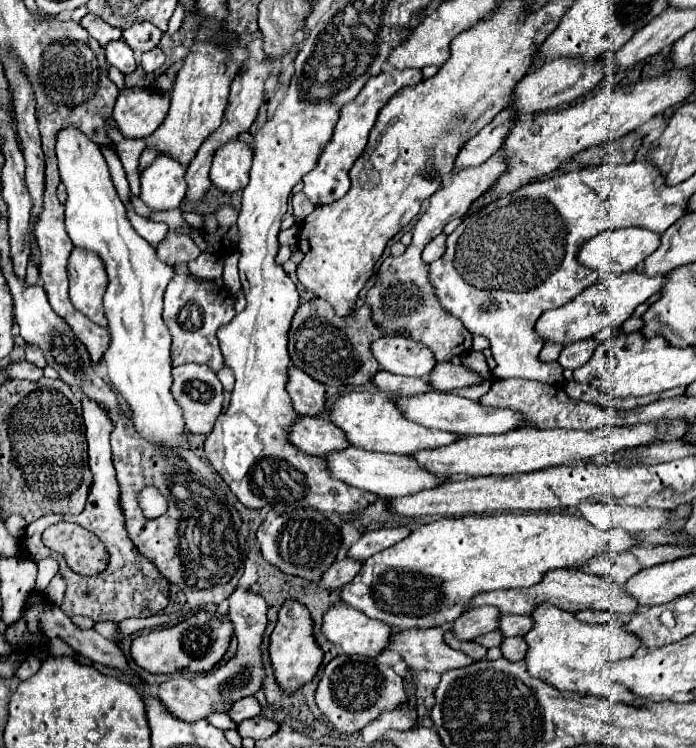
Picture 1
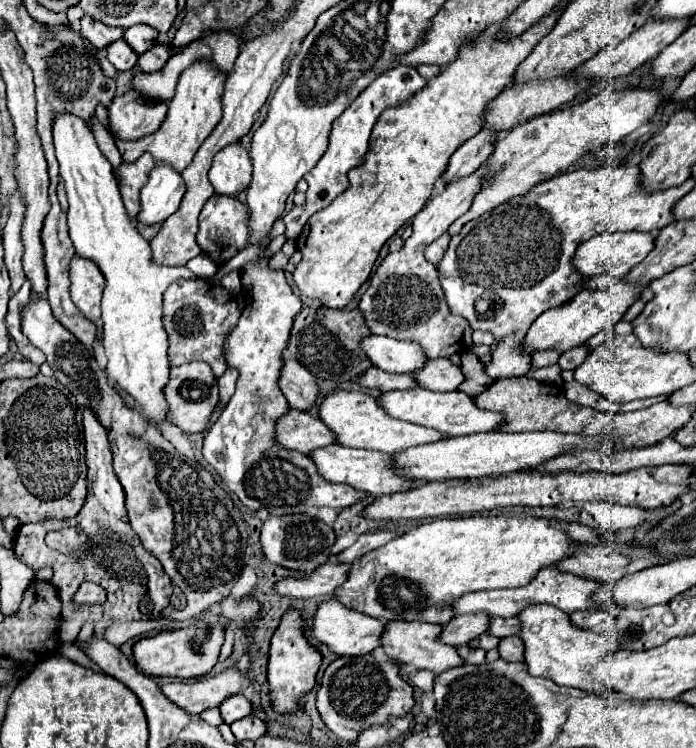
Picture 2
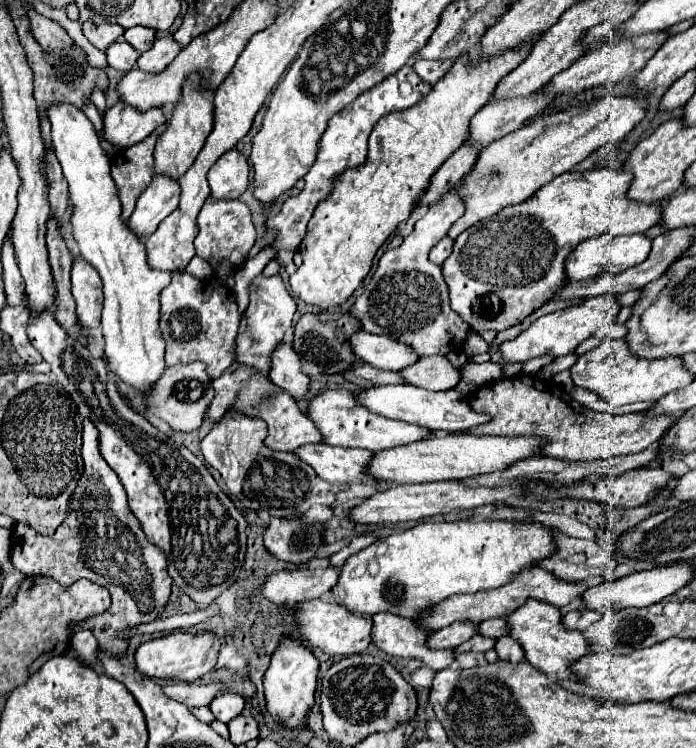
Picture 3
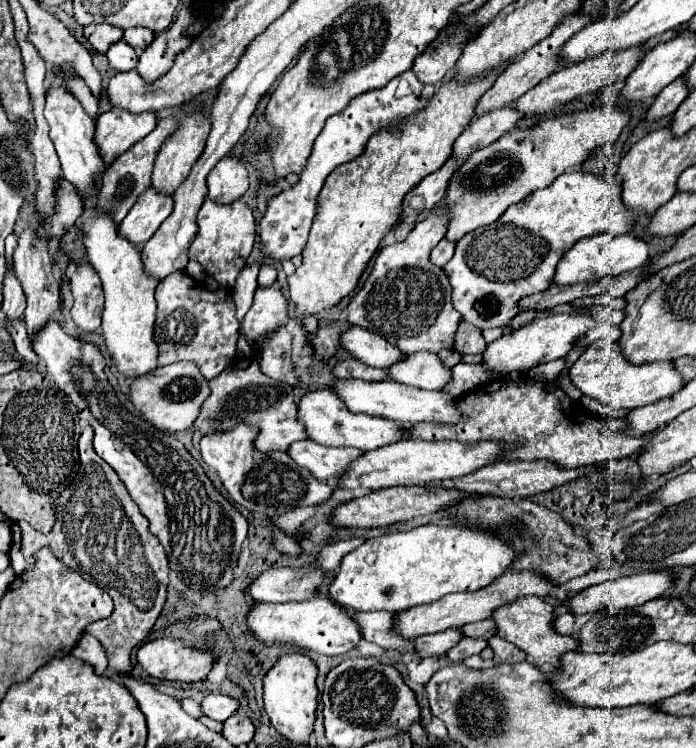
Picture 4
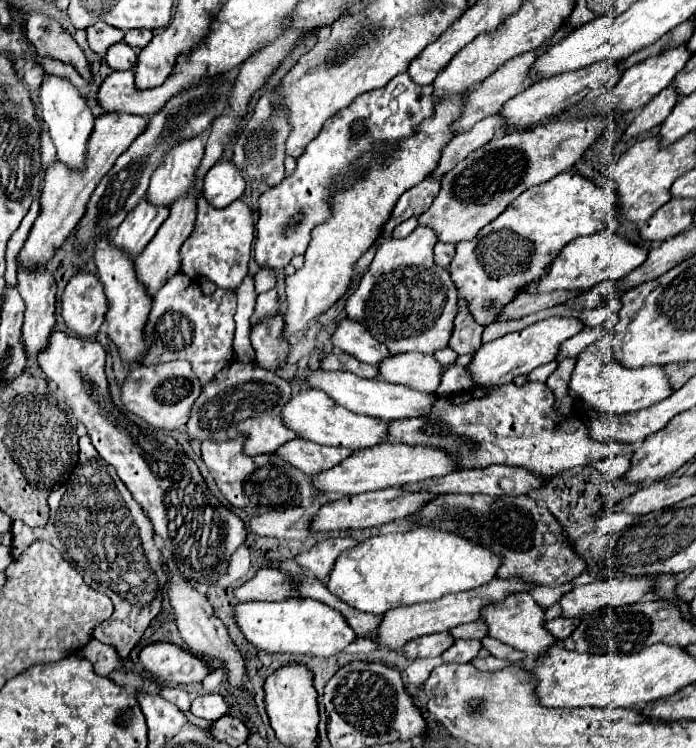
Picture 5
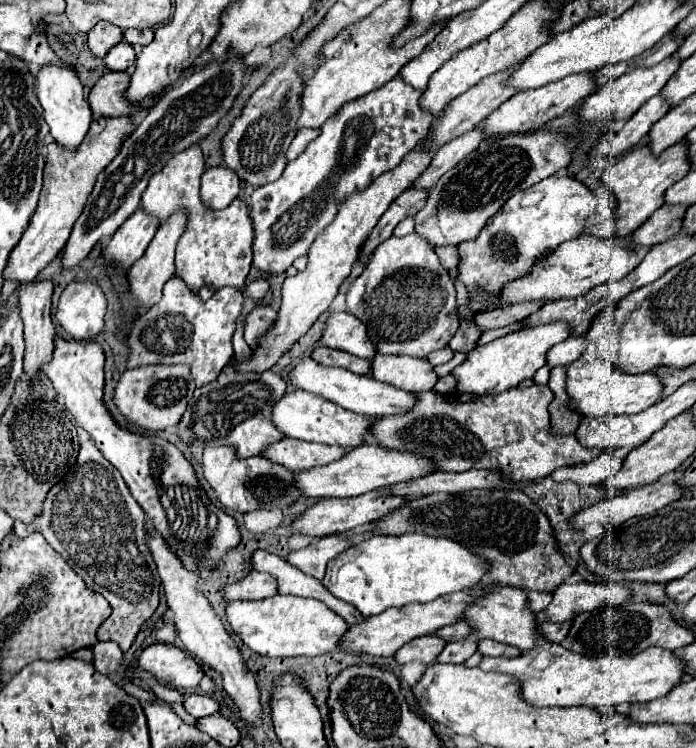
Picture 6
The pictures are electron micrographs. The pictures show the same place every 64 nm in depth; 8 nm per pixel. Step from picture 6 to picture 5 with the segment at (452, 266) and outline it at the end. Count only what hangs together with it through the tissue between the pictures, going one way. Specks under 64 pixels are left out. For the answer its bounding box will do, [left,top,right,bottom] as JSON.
[434,242,454,268]

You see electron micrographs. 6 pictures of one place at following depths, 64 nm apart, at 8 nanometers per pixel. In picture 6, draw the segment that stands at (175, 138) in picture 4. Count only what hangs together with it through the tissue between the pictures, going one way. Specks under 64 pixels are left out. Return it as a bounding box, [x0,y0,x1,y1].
[140,144,254,294]

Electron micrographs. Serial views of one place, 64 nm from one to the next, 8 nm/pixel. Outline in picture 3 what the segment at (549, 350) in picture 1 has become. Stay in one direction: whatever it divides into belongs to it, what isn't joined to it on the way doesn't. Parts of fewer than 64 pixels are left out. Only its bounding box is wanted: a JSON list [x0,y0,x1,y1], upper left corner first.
[524,356,552,374]

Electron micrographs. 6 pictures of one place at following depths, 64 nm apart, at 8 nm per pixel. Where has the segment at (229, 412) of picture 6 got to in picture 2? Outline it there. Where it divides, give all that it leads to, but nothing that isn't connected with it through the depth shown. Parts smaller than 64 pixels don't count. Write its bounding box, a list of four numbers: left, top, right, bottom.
[218,368,334,454]

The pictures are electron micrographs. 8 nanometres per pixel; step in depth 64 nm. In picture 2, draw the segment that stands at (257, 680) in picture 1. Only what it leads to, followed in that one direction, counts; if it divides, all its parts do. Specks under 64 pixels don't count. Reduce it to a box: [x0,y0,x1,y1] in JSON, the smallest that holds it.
[160,600,260,714]

